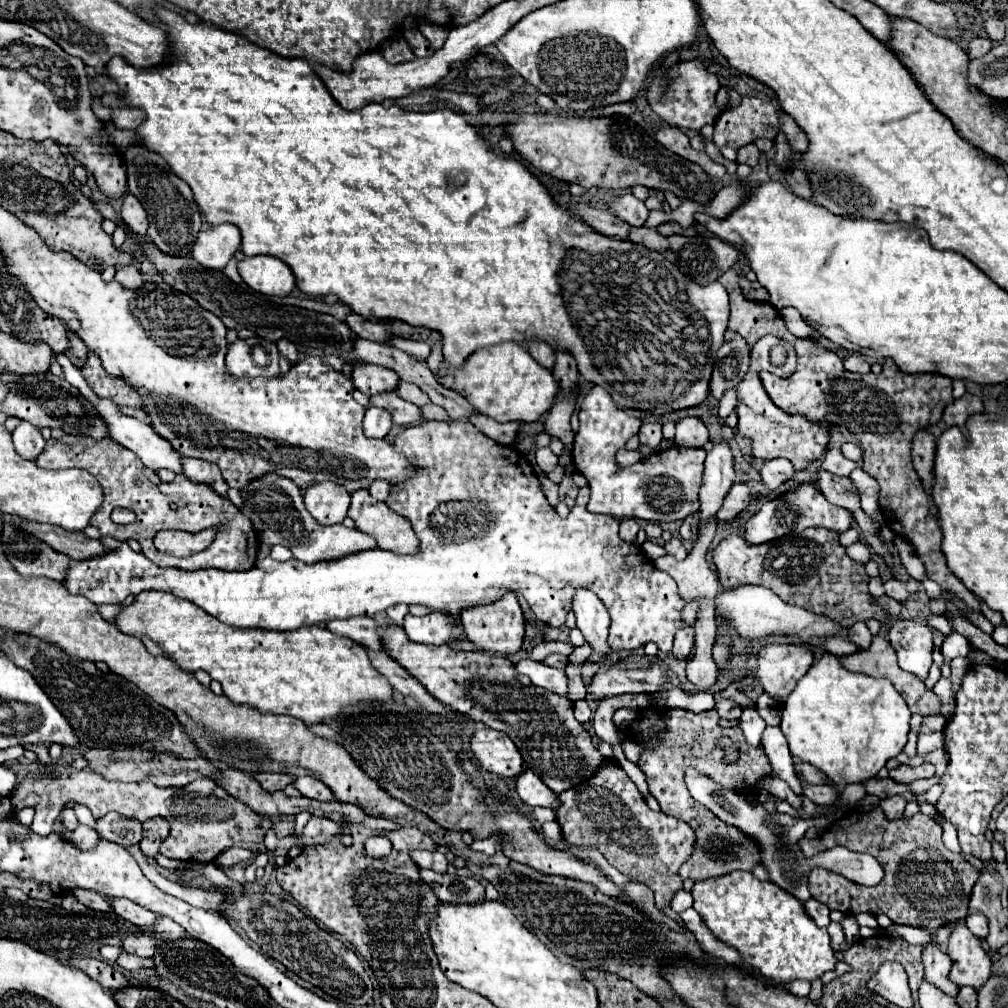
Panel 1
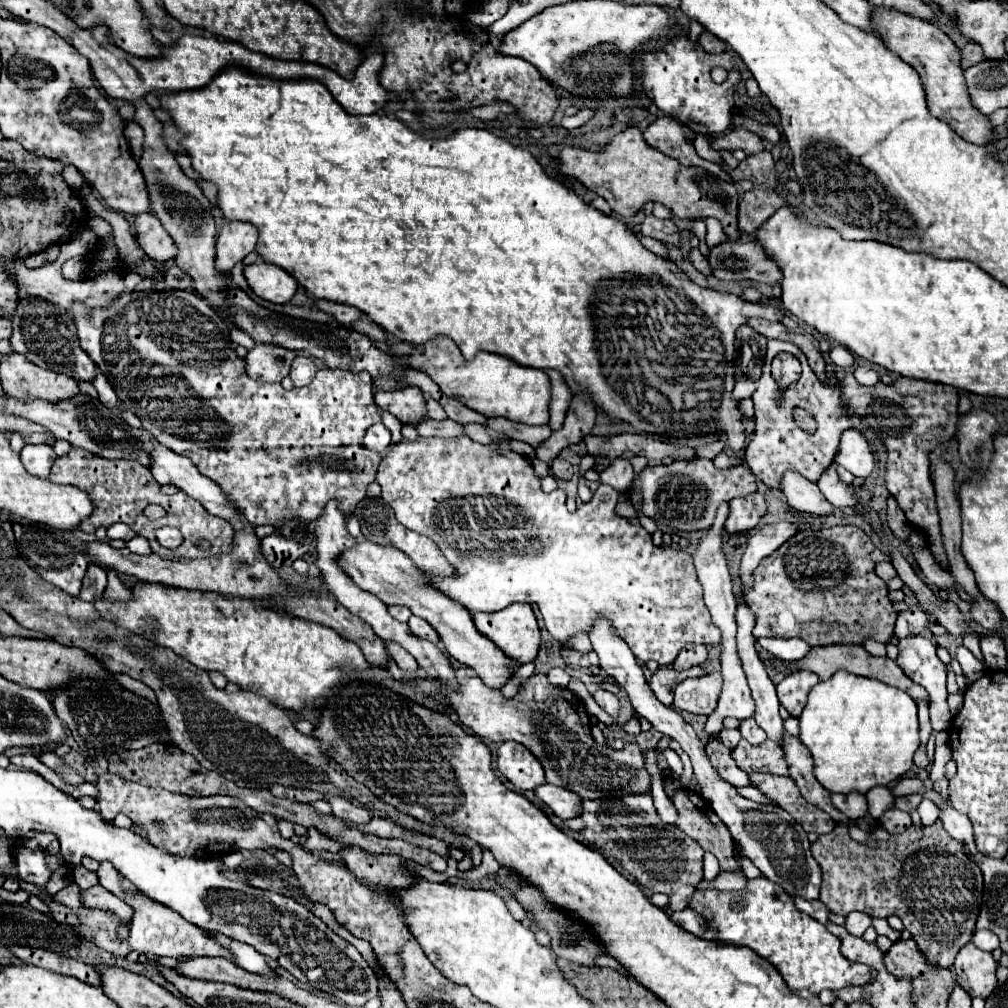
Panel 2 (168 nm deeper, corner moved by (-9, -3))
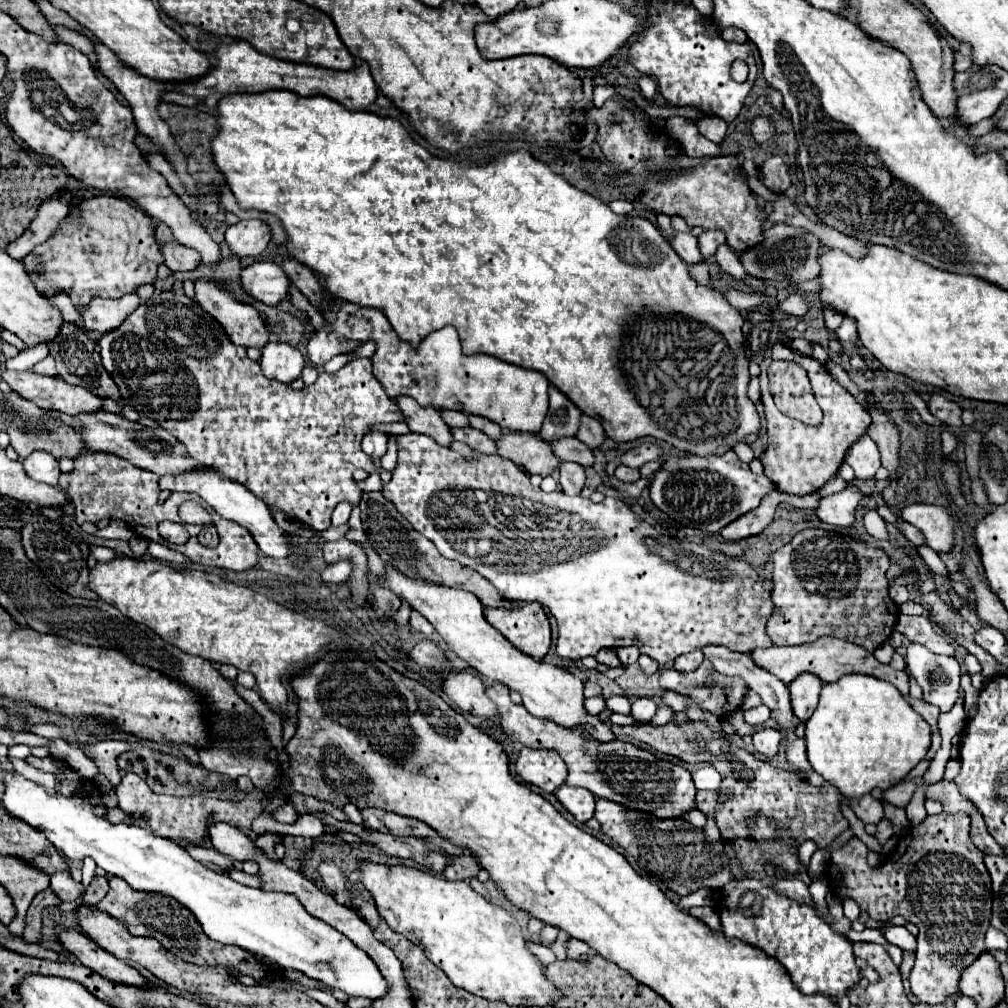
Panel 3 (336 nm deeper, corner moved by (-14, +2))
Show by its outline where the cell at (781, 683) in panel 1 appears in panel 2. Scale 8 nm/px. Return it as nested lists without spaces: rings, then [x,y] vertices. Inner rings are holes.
[[[798,671],[798,673],[790,673],[786,675],[778,685],[778,699],[780,703],[788,709],[788,713],[792,717],[800,717],[806,701],[808,701],[808,693],[810,689],[818,683],[818,675],[810,673],[810,671]]]

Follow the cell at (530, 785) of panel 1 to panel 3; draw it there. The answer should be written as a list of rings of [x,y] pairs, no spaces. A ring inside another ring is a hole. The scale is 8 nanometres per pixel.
[[[563,784],[555,790],[557,800],[575,816],[577,822],[587,822],[595,812],[595,796],[589,790]]]

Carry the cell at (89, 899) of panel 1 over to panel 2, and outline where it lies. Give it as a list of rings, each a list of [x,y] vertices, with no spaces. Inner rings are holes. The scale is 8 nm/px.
[[[70,883],[68,887],[64,887],[62,891],[58,891],[54,895],[54,901],[60,901],[66,907],[80,907],[80,889],[76,883]]]

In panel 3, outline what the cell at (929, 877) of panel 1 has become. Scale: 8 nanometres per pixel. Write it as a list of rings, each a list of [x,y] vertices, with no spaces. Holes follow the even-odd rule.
[[[937,814],[927,816],[921,824],[911,826],[909,832],[899,840],[897,850],[881,866],[871,868],[867,864],[867,846],[853,836],[843,848],[831,854],[831,864],[827,868],[827,880],[831,892],[845,900],[855,900],[861,912],[867,912],[871,920],[889,920],[901,914],[919,928],[917,934],[917,960],[909,974],[911,992],[919,1002],[939,1004],[947,996],[957,992],[959,976],[965,966],[969,966],[981,952],[985,952],[983,936],[989,928],[991,918],[991,878],[983,864],[983,852],[969,838],[969,816],[967,814]]]

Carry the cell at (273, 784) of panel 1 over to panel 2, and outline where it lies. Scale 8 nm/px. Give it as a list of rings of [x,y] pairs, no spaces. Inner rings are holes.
[[[284,787],[284,797],[292,799],[292,801],[302,801],[302,803],[314,803],[314,801],[324,799],[322,793],[308,791],[308,789],[292,789],[292,787]]]

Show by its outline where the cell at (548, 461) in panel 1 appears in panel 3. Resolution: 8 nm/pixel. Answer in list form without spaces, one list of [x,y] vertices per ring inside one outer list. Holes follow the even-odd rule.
[[[561,462],[559,464],[559,474],[561,474],[561,488],[565,494],[579,494],[581,488],[585,486],[585,470],[581,464],[573,464],[573,462]]]

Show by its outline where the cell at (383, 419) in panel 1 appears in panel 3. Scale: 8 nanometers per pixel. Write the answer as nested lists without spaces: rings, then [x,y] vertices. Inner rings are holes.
[[[373,430],[373,432],[365,434],[361,448],[363,448],[363,452],[367,452],[373,458],[381,458],[385,454],[385,450],[387,450],[387,438],[389,436],[385,432],[375,432]]]

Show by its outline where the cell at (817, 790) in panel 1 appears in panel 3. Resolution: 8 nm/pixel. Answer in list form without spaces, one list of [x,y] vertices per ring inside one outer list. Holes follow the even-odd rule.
[[[865,794],[861,798],[853,798],[853,800],[847,800],[851,810],[857,814],[859,820],[863,820],[865,824],[871,822],[871,824],[877,824],[881,818],[883,818],[883,804],[873,798],[871,794]]]

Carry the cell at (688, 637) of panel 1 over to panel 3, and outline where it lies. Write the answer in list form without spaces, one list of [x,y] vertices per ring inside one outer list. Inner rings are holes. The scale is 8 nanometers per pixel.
[[[693,650],[689,654],[683,654],[675,660],[675,670],[679,672],[691,672],[695,670],[699,664],[703,662],[703,652],[701,650]]]

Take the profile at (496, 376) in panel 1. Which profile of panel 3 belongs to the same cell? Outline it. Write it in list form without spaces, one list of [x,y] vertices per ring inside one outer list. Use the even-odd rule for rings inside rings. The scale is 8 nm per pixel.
[[[335,300],[335,304],[327,308],[323,316],[327,320],[327,326],[317,330],[307,344],[307,356],[315,366],[323,366],[333,356],[345,354],[357,344],[373,340],[377,342],[377,352],[371,358],[373,374],[381,382],[389,398],[407,394],[413,396],[421,406],[479,414],[513,432],[541,430],[543,418],[549,410],[549,380],[545,374],[507,364],[487,354],[465,356],[461,352],[461,342],[453,326],[445,326],[427,334],[419,348],[413,348],[409,342],[399,340],[397,332],[379,310]]]

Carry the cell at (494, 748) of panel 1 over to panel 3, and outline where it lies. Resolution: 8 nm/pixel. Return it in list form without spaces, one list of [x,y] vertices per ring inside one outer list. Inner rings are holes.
[[[521,748],[515,762],[515,772],[523,782],[539,786],[543,792],[555,792],[567,776],[567,766],[555,750]]]

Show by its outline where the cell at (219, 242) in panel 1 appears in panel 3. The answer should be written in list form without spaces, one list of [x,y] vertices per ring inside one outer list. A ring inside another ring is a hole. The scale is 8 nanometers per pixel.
[[[239,220],[225,232],[225,242],[235,256],[259,256],[271,240],[271,230],[263,220]]]

